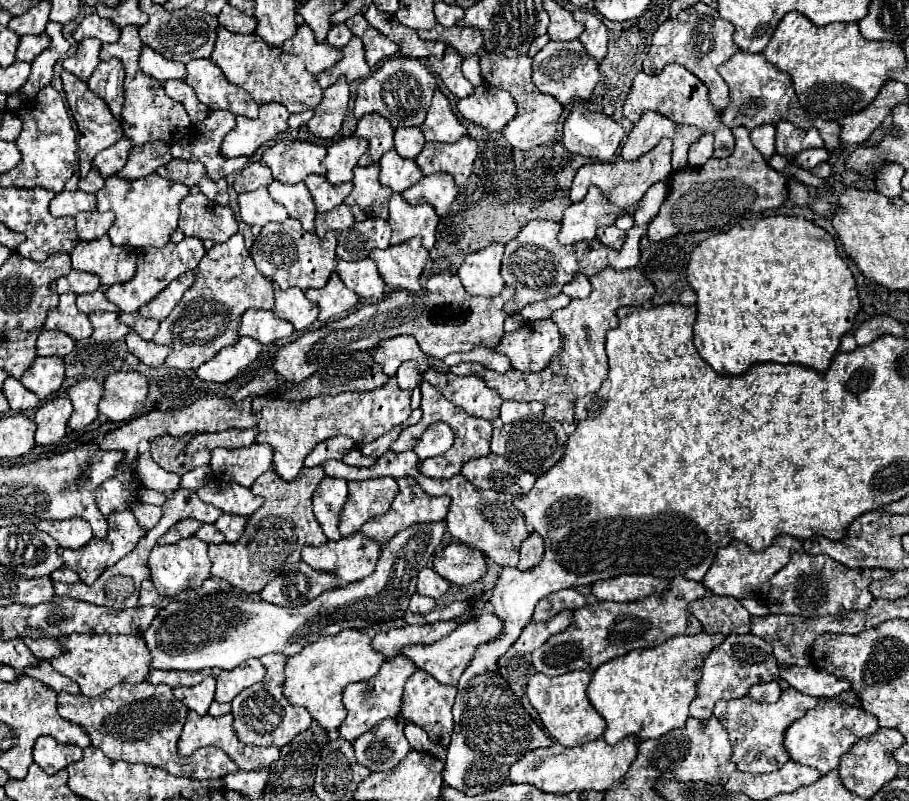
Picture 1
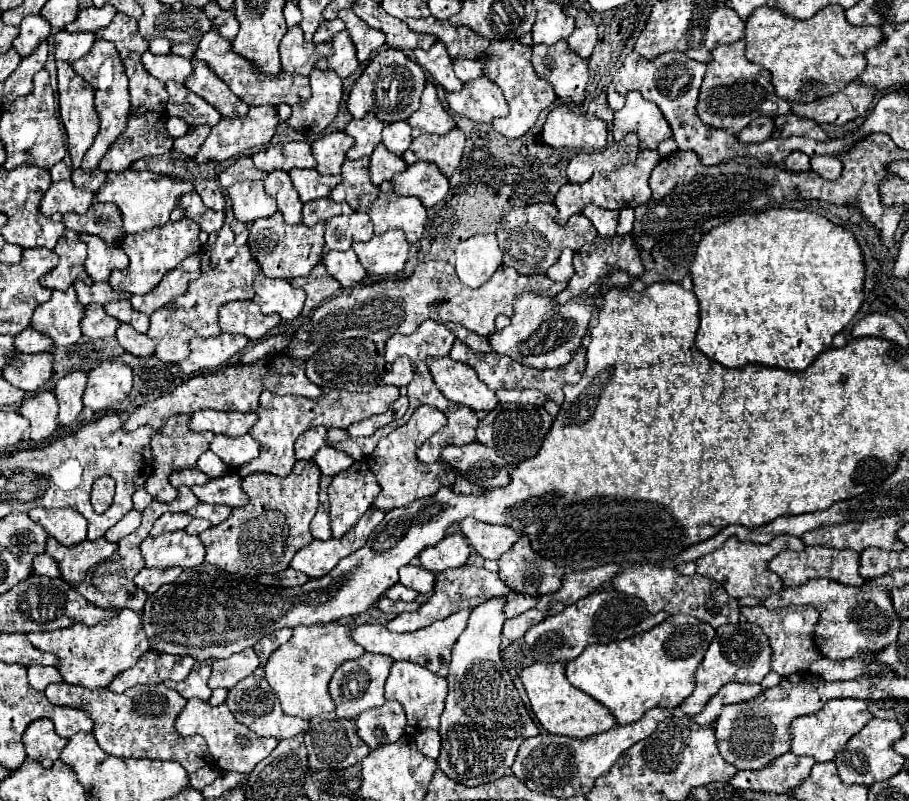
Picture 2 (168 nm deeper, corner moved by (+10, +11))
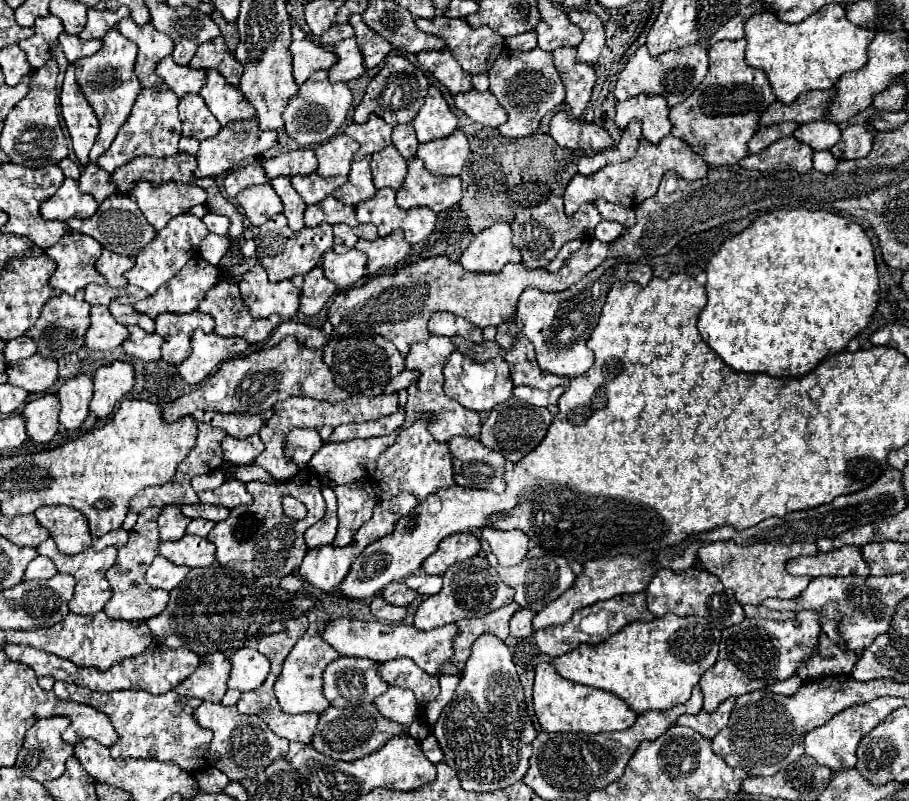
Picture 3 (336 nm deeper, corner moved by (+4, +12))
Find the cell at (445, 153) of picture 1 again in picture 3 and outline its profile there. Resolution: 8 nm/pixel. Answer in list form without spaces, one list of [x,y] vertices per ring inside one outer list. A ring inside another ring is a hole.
[[[454,130],[448,138],[440,138],[440,140],[420,144],[416,156],[422,158],[426,162],[426,168],[436,176],[458,176],[462,172],[466,158],[468,158],[468,152],[470,152],[468,150],[468,138],[464,136],[462,130]]]

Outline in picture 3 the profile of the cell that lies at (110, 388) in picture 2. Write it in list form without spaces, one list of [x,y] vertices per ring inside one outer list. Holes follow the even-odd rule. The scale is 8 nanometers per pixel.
[[[114,362],[100,366],[94,374],[94,398],[90,402],[90,414],[96,418],[108,418],[116,404],[134,386],[134,370],[128,362]]]

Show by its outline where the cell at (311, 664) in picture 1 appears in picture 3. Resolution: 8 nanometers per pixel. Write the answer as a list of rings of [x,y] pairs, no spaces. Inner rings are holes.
[[[314,620],[310,624],[304,638],[300,638],[300,642],[296,642],[292,652],[284,660],[282,674],[278,676],[278,680],[274,684],[276,698],[280,702],[280,708],[286,714],[304,714],[304,712],[320,714],[330,706],[330,702],[322,694],[322,672],[332,660],[338,658],[338,654],[336,654],[336,650],[332,650],[332,646],[328,646],[326,642],[320,642],[320,626],[324,626],[322,620]]]

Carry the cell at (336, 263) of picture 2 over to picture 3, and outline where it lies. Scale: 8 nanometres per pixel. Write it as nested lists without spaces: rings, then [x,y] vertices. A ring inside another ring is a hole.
[[[328,250],[322,256],[322,270],[324,276],[330,282],[334,282],[338,288],[348,288],[368,274],[366,254],[360,254],[358,250],[348,250],[344,254]]]

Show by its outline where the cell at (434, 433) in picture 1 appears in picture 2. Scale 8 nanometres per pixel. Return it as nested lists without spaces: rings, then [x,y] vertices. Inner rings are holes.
[[[422,405],[412,413],[408,423],[404,423],[402,427],[398,427],[396,431],[392,431],[388,437],[384,437],[378,443],[376,451],[368,457],[368,465],[374,471],[380,487],[382,487],[380,495],[376,497],[376,501],[372,505],[374,509],[390,511],[394,507],[404,507],[416,499],[434,495],[442,485],[450,485],[454,481],[454,475],[446,473],[446,467],[448,467],[446,463],[438,461],[438,463],[426,465],[426,463],[420,463],[416,457],[416,451],[422,447],[422,443],[428,441],[444,425],[446,425],[446,415],[442,415],[442,411]]]

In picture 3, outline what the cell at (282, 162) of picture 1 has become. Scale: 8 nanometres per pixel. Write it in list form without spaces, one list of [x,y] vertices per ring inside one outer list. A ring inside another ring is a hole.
[[[300,148],[292,152],[284,152],[276,158],[264,162],[264,172],[268,180],[278,176],[310,176],[316,170],[316,156],[310,148]]]

